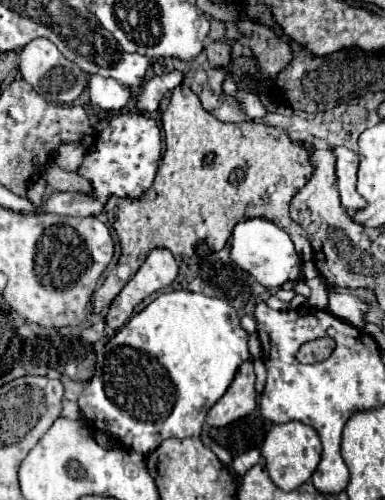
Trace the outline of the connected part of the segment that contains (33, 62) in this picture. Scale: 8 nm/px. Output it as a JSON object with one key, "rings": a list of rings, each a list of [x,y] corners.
{"rings":[[[36,38],[32,42],[28,42],[22,50],[20,50],[20,64],[18,64],[18,70],[22,74],[22,78],[32,84],[32,88],[44,96],[44,100],[52,102],[52,104],[70,104],[74,102],[82,90],[86,88],[88,84],[88,74],[78,68],[74,62],[66,60],[60,50],[48,40],[48,38]]]}

